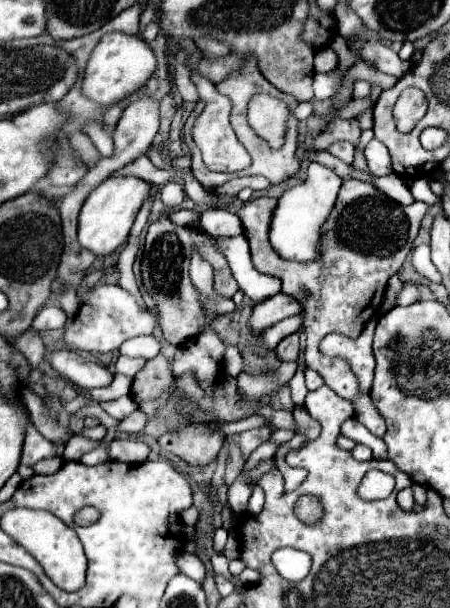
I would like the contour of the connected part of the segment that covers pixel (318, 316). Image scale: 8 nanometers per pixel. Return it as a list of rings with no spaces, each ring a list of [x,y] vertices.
[[[349,179],[341,185],[337,203],[321,229],[321,257],[317,257],[317,261],[305,263],[287,261],[279,257],[269,245],[269,221],[275,207],[277,199],[257,197],[243,203],[237,213],[251,247],[253,265],[261,273],[279,277],[283,283],[281,293],[291,295],[301,303],[303,327],[307,335],[307,367],[315,369],[337,395],[353,401],[355,419],[375,437],[383,437],[385,419],[375,409],[371,397],[359,395],[357,377],[351,373],[345,361],[319,353],[319,341],[327,333],[341,333],[351,339],[357,339],[361,335],[365,323],[379,313],[387,279],[401,269],[407,253],[411,251],[413,239],[417,237],[419,223],[431,205],[415,201],[413,205],[403,207],[387,195],[379,193],[371,183]]]

